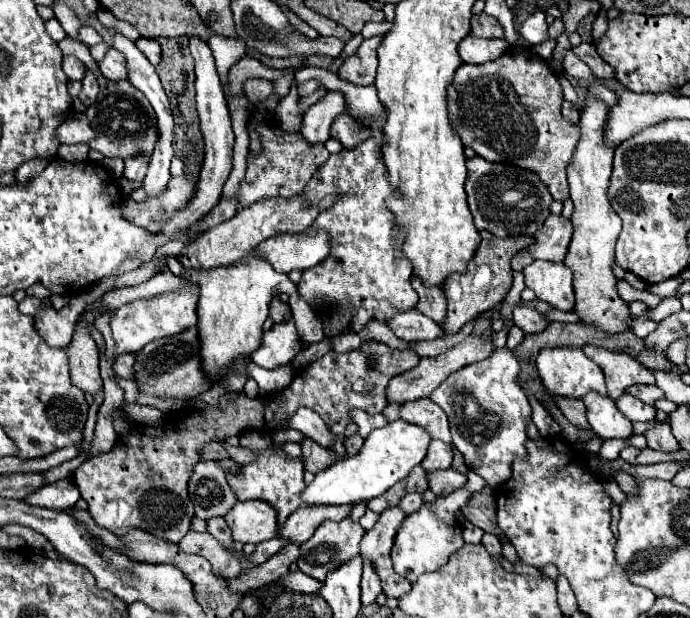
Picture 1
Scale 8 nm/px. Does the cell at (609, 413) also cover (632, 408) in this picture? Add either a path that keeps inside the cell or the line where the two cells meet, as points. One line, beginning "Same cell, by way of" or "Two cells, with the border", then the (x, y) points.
Two cells, with the border (615, 400), (618, 409), (621, 409), (622, 413), (633, 422)

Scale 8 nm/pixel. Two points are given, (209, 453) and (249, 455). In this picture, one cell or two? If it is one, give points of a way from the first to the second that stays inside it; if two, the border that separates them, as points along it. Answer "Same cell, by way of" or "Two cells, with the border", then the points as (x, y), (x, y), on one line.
Two cells, with the border (217, 440), (218, 443), (221, 443), (221, 445), (225, 447), (225, 450), (229, 454), (229, 458)

